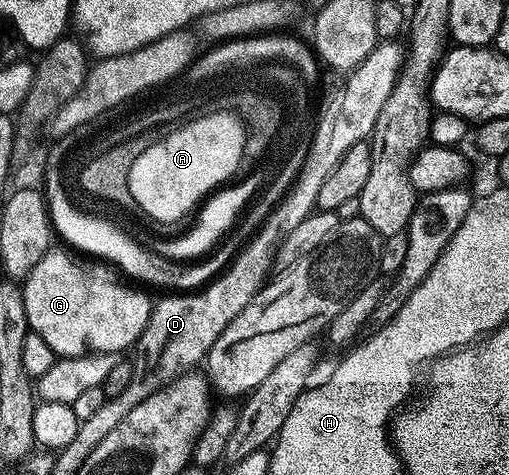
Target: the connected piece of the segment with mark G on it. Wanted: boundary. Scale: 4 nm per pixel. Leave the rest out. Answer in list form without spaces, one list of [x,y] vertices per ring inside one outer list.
[[[60,249],[47,251],[23,280],[30,331],[47,340],[54,355],[63,358],[128,351],[144,332],[154,303],[144,289],[126,284],[106,263]]]

